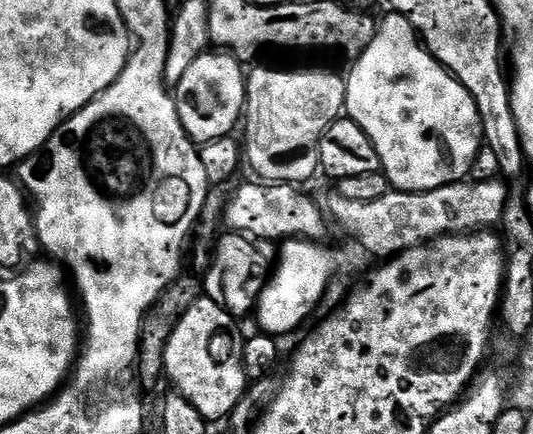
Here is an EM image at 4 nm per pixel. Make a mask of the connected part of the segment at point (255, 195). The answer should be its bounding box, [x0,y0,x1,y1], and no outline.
[224,180,326,240]

